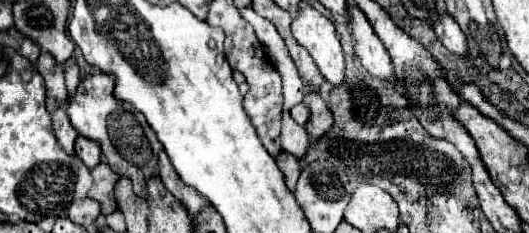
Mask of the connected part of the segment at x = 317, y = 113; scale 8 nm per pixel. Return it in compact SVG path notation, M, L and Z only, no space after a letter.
M310 92L310 94L306 94L304 104L308 104L310 110L312 110L312 116L310 116L310 120L306 122L304 128L306 128L306 132L310 134L310 138L320 140L320 138L332 128L332 124L334 124L332 112L328 110L326 102L322 100L322 96L320 96L318 92Z

